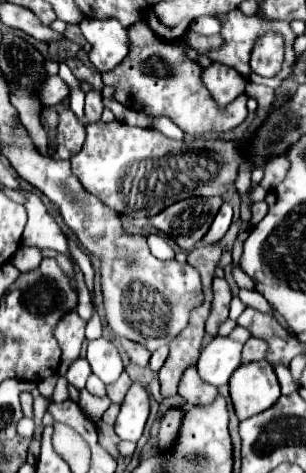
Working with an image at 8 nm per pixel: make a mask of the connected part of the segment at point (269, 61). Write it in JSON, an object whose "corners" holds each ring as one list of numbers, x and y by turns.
{"corners":[[265,33,251,55,251,67,263,77,277,75,283,63,283,37,277,33]]}

